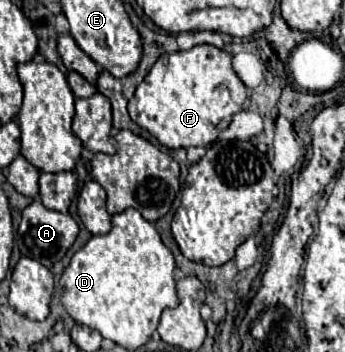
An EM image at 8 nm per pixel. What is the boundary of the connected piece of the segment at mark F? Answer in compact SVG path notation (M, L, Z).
M196 45L188 51L160 55L160 59L152 65L150 73L138 85L136 95L134 95L136 101L134 101L134 105L128 105L128 113L136 125L146 129L164 147L168 147L168 149L184 147L186 149L192 145L212 143L220 135L220 131L224 131L230 125L232 115L242 111L246 97L248 97L248 89L234 73L230 55L214 45Z

